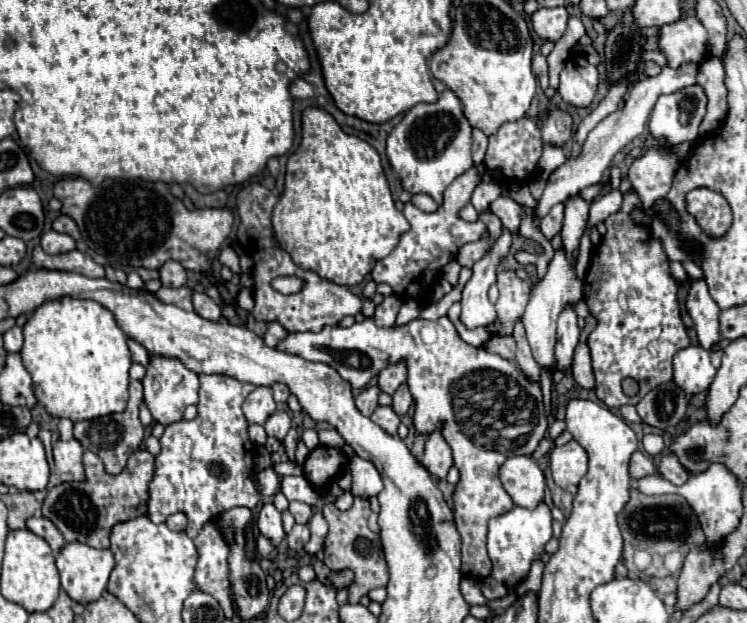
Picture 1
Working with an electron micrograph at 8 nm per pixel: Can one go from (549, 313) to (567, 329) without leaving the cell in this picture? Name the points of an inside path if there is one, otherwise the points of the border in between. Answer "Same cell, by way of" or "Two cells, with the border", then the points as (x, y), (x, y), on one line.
Two cells, with the border (553, 369), (555, 364), (554, 348), (556, 345), (559, 315), (564, 311), (564, 306), (573, 306)

